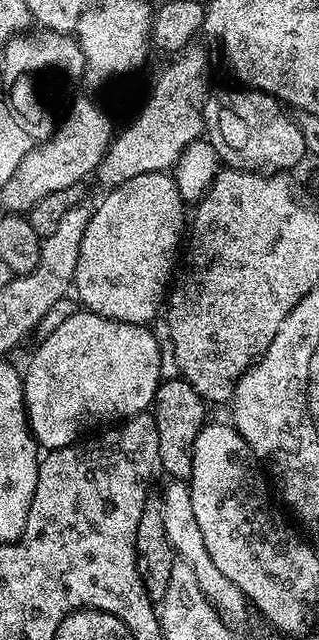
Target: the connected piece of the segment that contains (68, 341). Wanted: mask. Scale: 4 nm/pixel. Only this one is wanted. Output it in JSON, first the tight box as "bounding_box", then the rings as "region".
{"bounding_box":[23,310,163,450],"region":[[[88,310],[73,312],[37,349],[33,352],[33,357],[29,360],[29,369],[24,369],[23,383],[25,386],[25,413],[29,415],[29,428],[33,431],[38,445],[42,449],[52,450],[62,448],[74,443],[82,435],[84,428],[96,429],[98,426],[109,426],[114,422],[124,422],[131,416],[139,416],[150,411],[153,399],[157,393],[157,385],[163,379],[161,373],[161,344],[148,331],[150,330],[143,324],[128,324],[123,321],[113,321],[111,318],[103,317],[99,313]]]}

